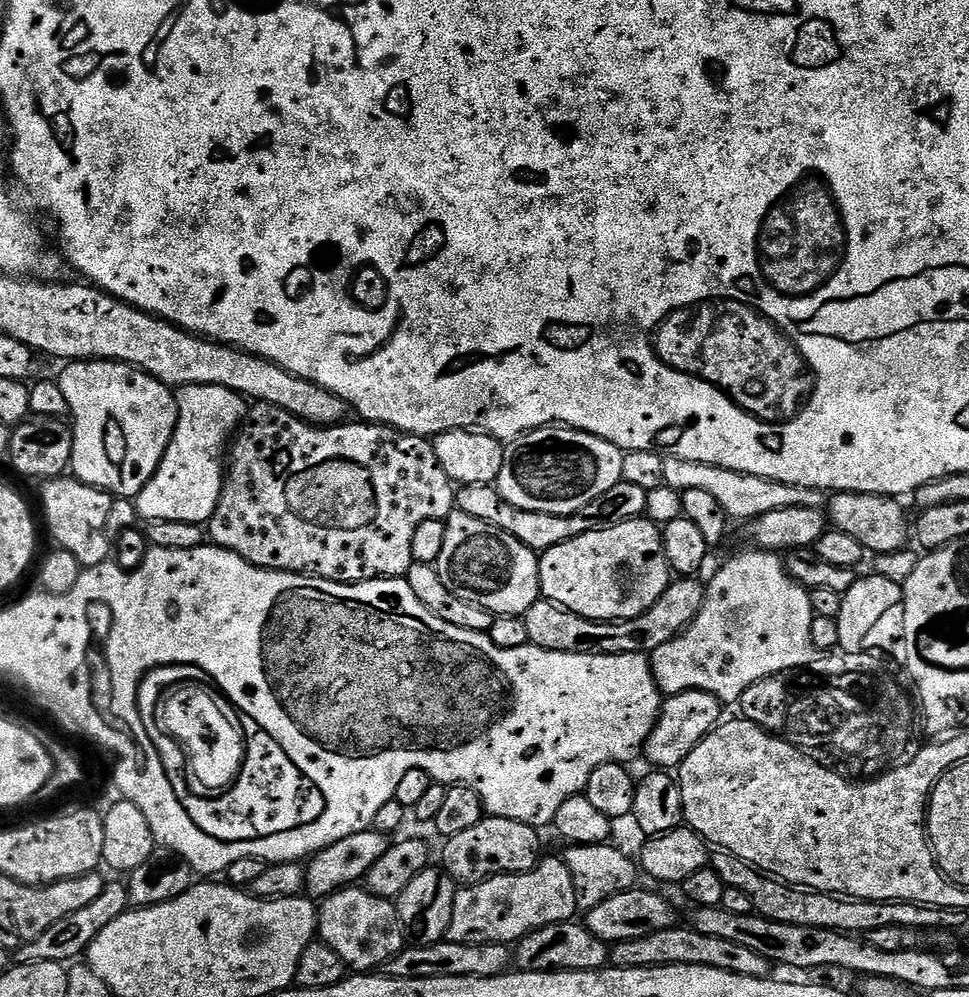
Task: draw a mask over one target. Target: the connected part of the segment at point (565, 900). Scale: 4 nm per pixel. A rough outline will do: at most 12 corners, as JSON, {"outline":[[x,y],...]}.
{"outline":[[570,870],[461,887],[447,939],[512,946],[577,912]]}

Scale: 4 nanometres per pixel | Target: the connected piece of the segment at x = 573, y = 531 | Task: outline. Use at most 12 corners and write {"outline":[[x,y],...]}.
{"outline":[[621,482],[569,516],[510,506],[466,484],[456,508],[542,554],[641,519],[648,492]]}

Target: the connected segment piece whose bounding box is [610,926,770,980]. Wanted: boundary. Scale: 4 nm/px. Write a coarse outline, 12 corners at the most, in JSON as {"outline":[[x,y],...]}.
{"outline":[[691,926],[613,944],[614,968],[710,966],[759,980],[762,954]]}

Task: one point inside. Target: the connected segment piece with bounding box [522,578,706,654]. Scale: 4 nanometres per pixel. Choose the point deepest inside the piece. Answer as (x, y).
(549, 626)

